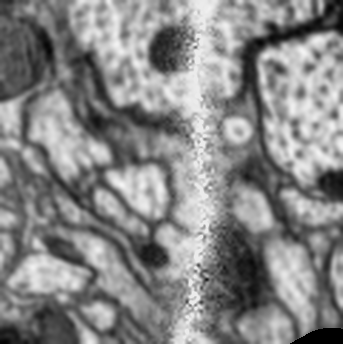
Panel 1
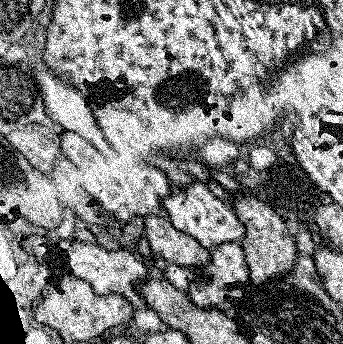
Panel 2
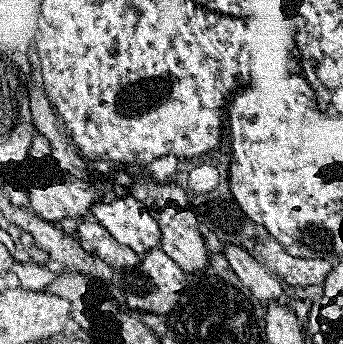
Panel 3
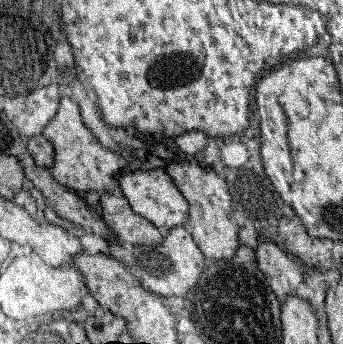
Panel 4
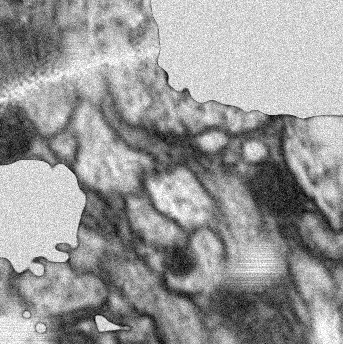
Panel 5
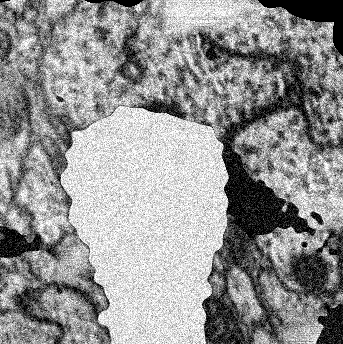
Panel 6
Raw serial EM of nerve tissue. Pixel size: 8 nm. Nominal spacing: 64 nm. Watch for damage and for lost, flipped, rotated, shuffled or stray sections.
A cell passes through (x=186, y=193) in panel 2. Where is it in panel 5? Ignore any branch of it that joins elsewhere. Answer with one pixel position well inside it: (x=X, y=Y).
(x=180, y=196)

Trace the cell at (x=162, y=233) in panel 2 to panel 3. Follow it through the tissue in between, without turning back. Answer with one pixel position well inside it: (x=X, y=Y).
(x=96, y=240)

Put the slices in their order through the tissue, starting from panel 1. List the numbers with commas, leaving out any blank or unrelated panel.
1, 6, 3, 4, 5, 2

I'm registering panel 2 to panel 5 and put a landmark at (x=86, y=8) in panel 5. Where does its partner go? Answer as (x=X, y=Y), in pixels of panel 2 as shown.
(x=82, y=37)

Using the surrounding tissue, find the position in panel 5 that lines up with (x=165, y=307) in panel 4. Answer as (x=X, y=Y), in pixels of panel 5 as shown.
(x=190, y=304)

